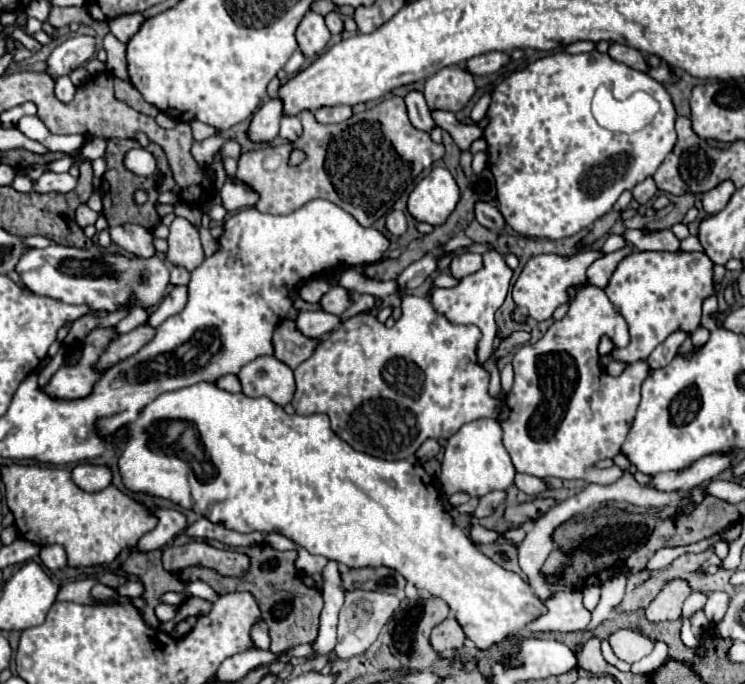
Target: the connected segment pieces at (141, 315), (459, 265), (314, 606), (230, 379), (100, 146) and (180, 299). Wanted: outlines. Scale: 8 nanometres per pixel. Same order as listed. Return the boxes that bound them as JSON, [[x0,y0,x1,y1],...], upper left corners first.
[[113,307,147,335],[449,253,483,279],[179,543,323,653],[217,375,241,393],[79,137,107,159],[147,287,187,327]]

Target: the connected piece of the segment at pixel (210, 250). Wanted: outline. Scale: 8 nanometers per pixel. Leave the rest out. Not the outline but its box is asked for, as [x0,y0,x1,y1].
[199,229,217,257]

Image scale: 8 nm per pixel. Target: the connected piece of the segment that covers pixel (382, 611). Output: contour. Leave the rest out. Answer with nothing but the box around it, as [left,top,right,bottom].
[337,589,399,659]

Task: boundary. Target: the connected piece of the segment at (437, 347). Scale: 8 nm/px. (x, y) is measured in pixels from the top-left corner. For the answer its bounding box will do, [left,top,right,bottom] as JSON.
[291,267,501,459]

